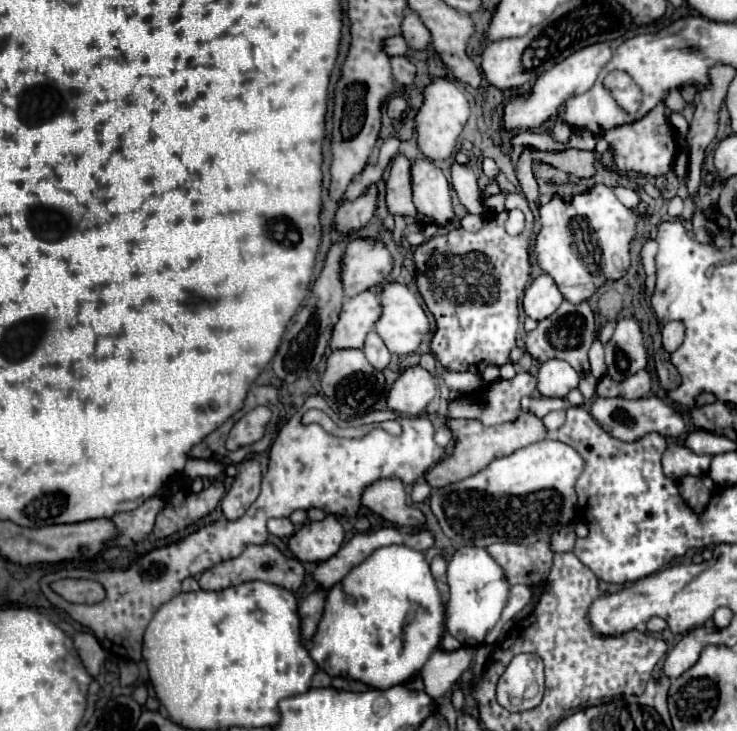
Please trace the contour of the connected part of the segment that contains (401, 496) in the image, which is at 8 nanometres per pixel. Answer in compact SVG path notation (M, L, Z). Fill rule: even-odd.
M396 477L378 479L362 493L362 505L398 527L422 527L424 515L416 507L406 505L404 483Z

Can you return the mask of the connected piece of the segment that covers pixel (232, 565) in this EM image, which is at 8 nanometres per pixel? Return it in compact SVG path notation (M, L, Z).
M266 543L266 545L260 545L260 547L246 547L240 557L224 561L224 563L204 571L202 577L200 577L200 587L206 589L206 591L220 591L220 589L240 585L240 583L246 583L246 581L264 581L264 583L280 585L288 591L296 591L304 581L304 567L298 559L286 557L274 545Z

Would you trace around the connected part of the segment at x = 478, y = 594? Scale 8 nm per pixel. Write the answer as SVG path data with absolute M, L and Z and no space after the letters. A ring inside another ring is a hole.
M460 547L448 563L450 599L446 603L446 629L452 637L468 647L484 643L486 633L498 623L508 601L510 583L502 567L484 547Z

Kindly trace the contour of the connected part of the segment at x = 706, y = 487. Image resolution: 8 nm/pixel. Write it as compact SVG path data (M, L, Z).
M686 475L678 481L678 489L680 489L680 495L686 501L686 505L694 513L702 513L714 493L714 483L712 483L712 479L708 479L708 475L700 475L700 477Z

